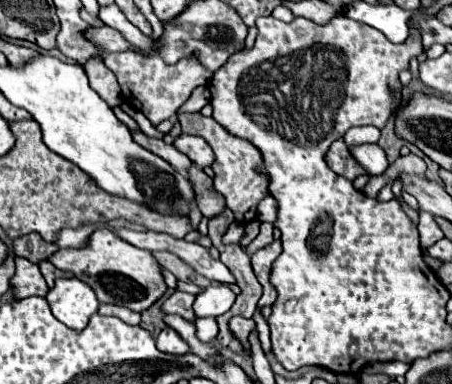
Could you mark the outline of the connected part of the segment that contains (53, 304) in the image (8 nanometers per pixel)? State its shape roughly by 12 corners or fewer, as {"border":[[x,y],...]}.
{"border":[[57,279],[47,293],[53,315],[81,331],[99,301],[79,279]]}

